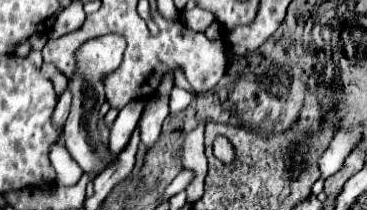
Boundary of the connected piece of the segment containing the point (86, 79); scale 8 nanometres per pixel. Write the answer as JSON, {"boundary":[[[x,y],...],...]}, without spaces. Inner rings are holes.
{"boundary":[[[106,34],[100,36],[96,40],[86,42],[80,52],[78,52],[78,68],[74,78],[68,82],[68,88],[72,90],[74,102],[70,108],[70,116],[64,124],[64,144],[70,152],[70,156],[78,162],[78,166],[92,176],[92,180],[102,174],[102,170],[106,170],[110,164],[116,162],[116,156],[110,154],[110,150],[102,144],[100,140],[100,132],[98,132],[98,110],[104,104],[104,86],[102,86],[102,78],[116,70],[122,62],[122,54],[124,54],[126,42],[120,34]]]}

